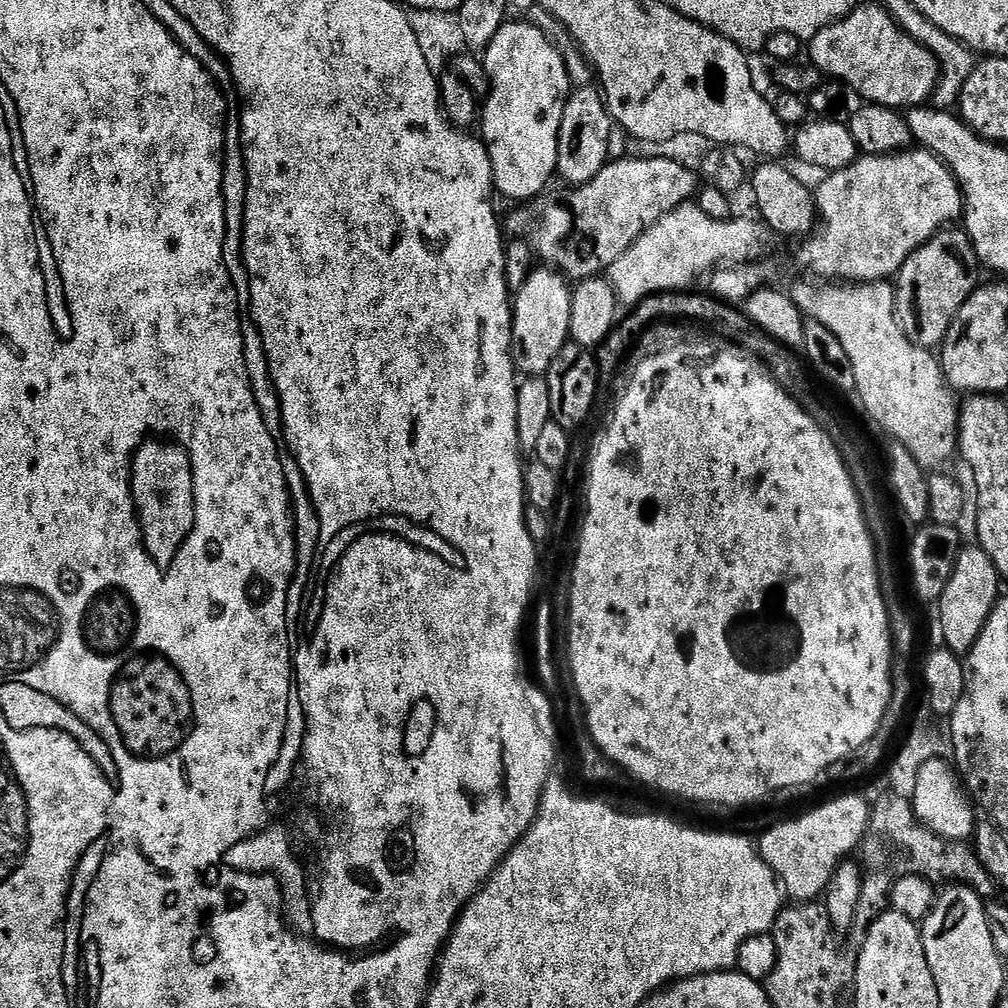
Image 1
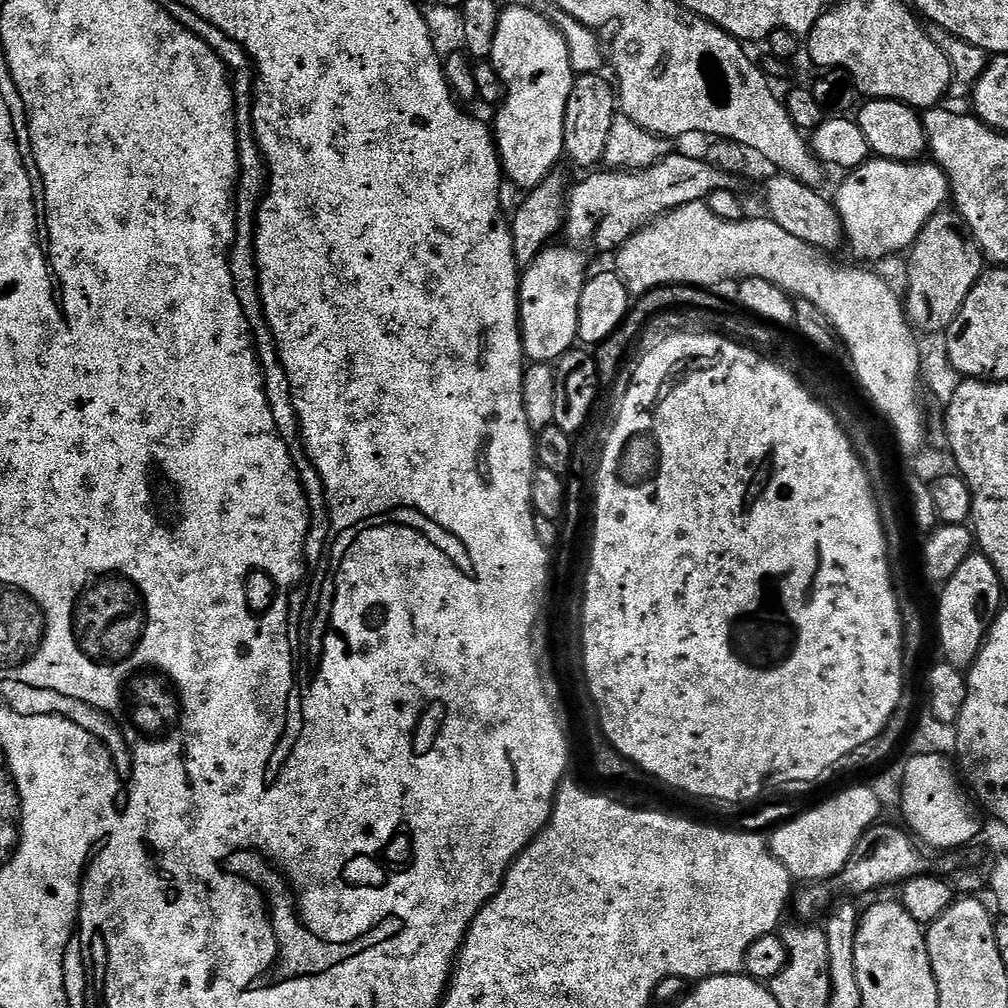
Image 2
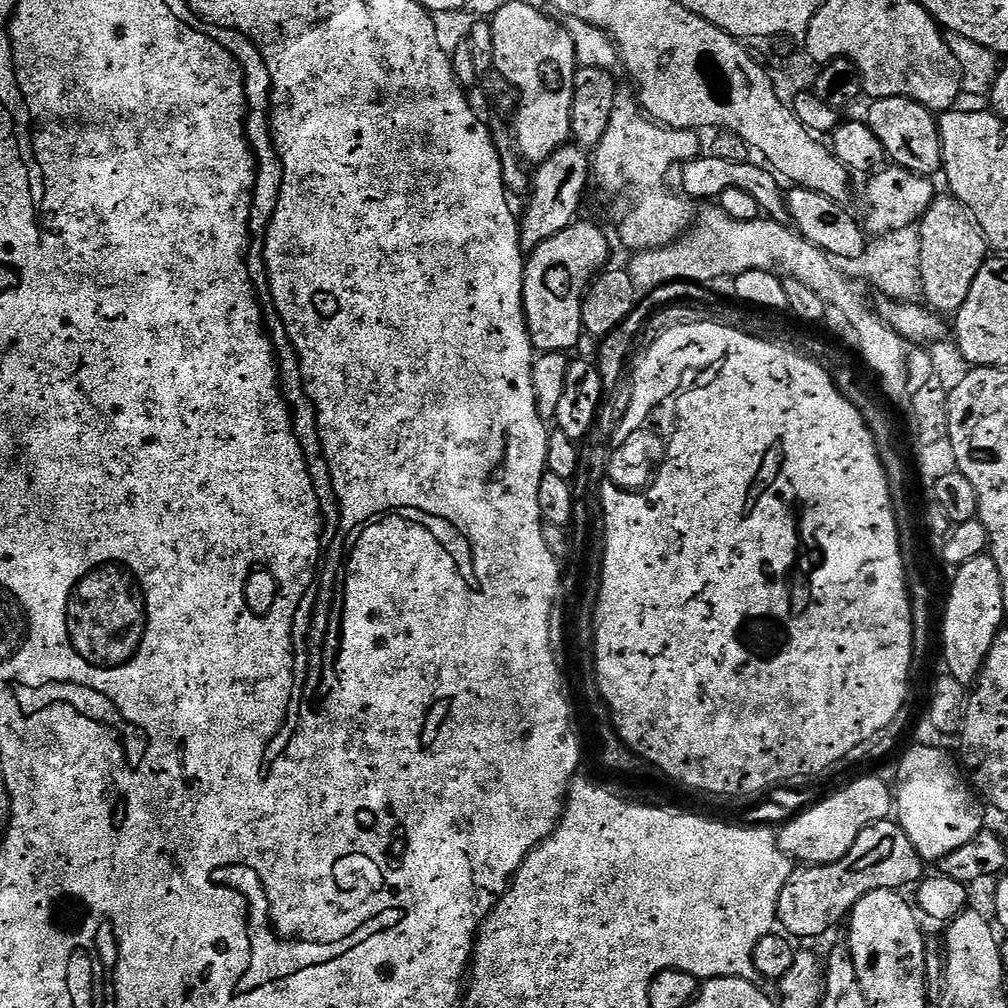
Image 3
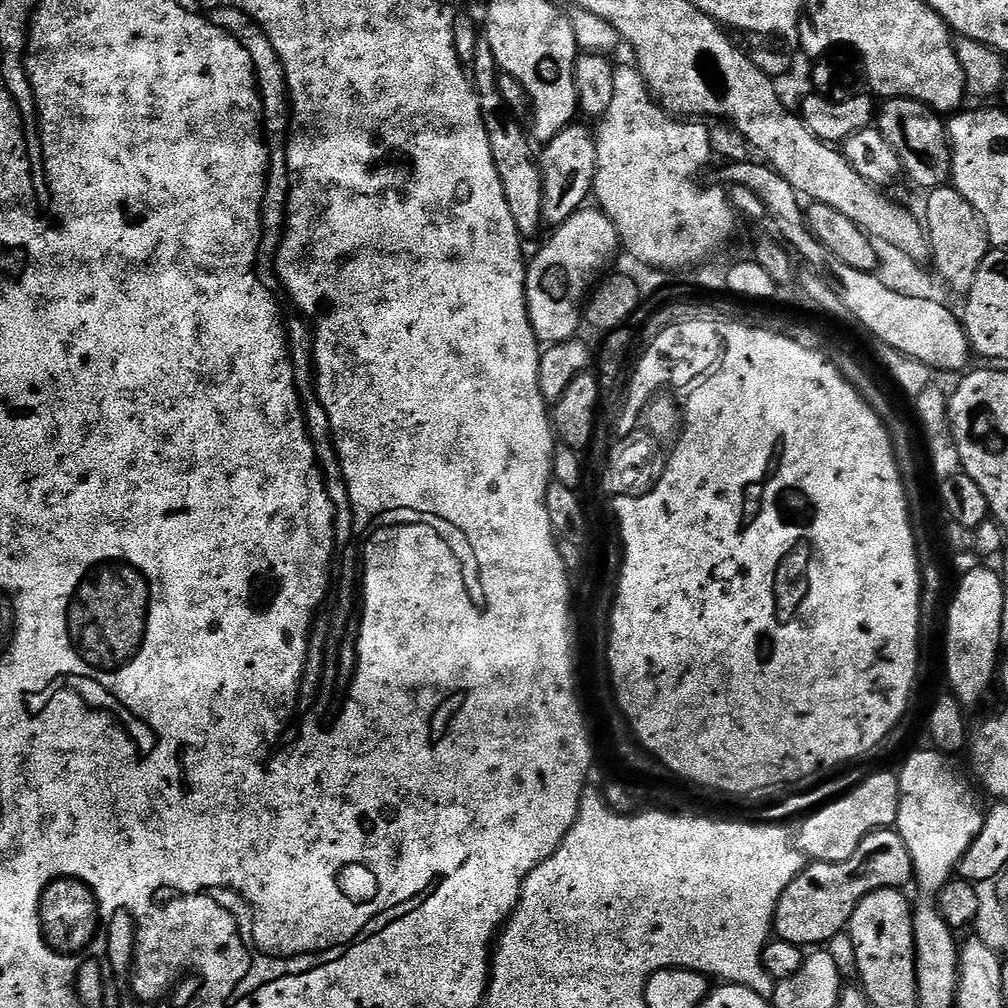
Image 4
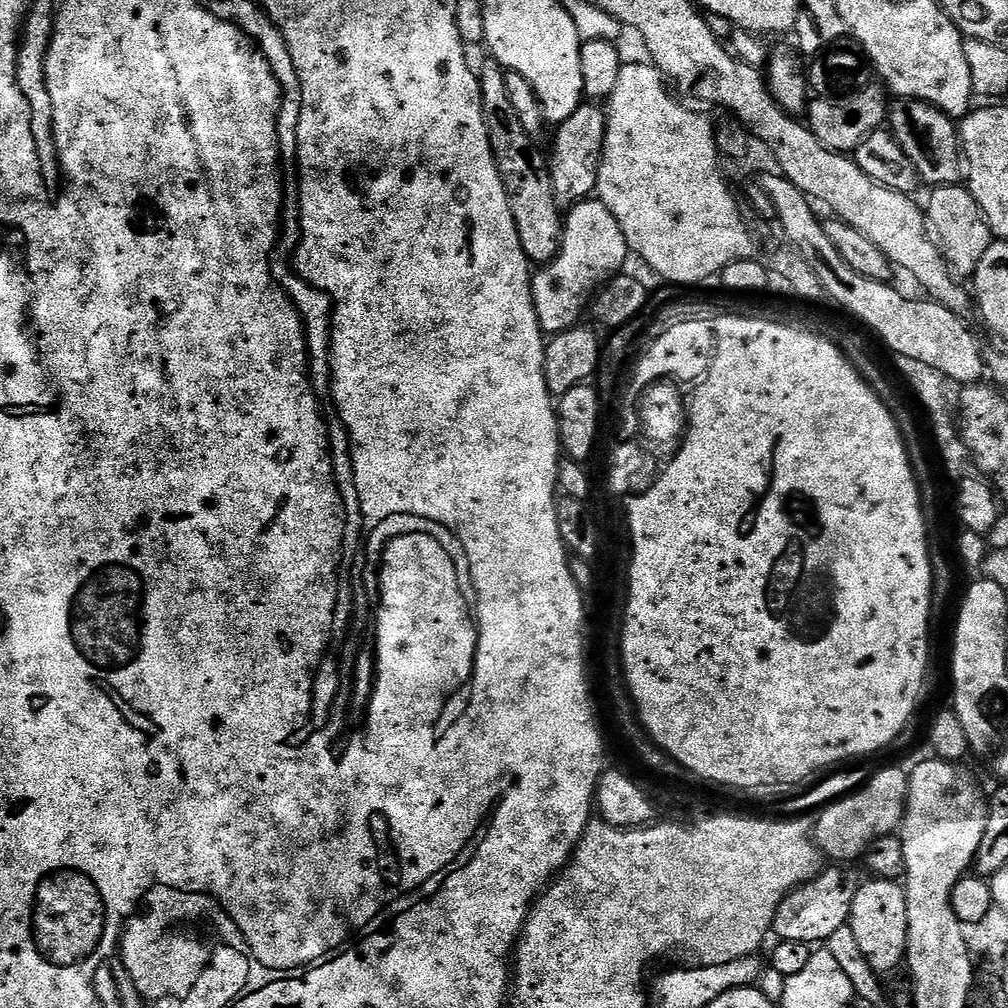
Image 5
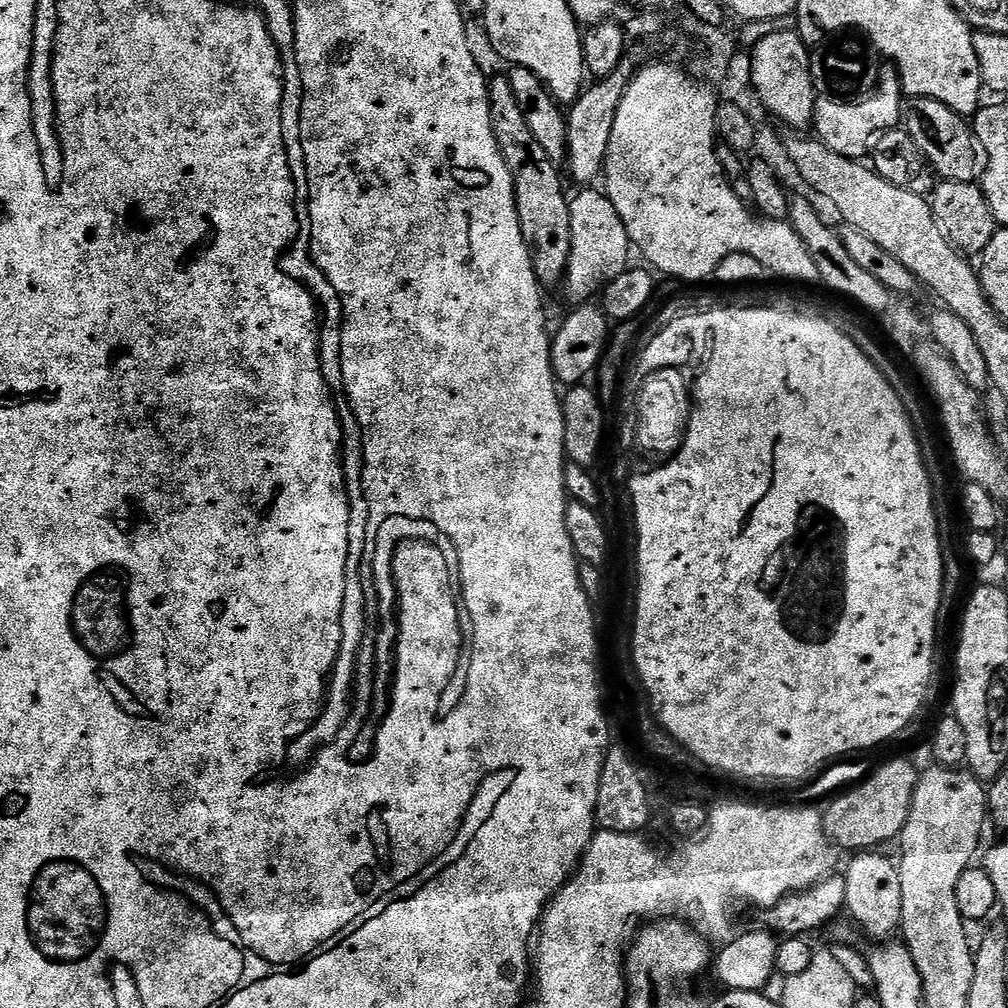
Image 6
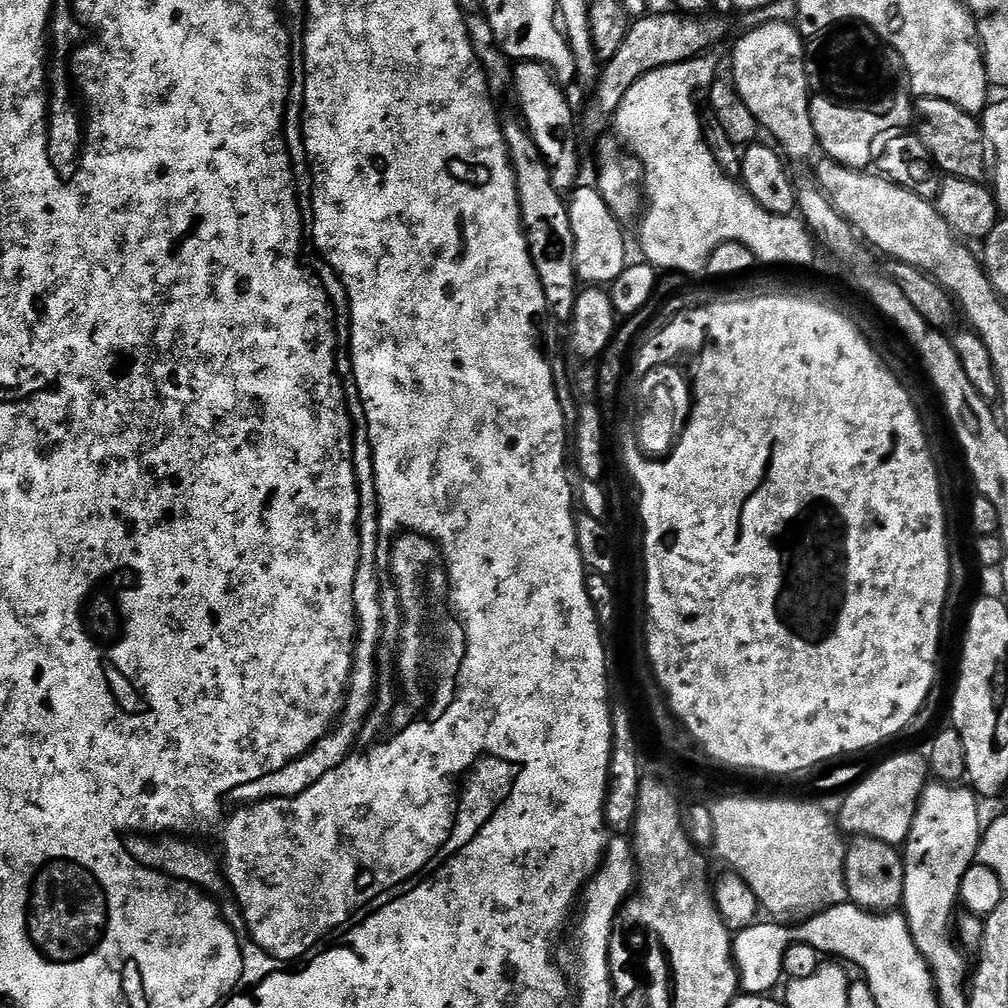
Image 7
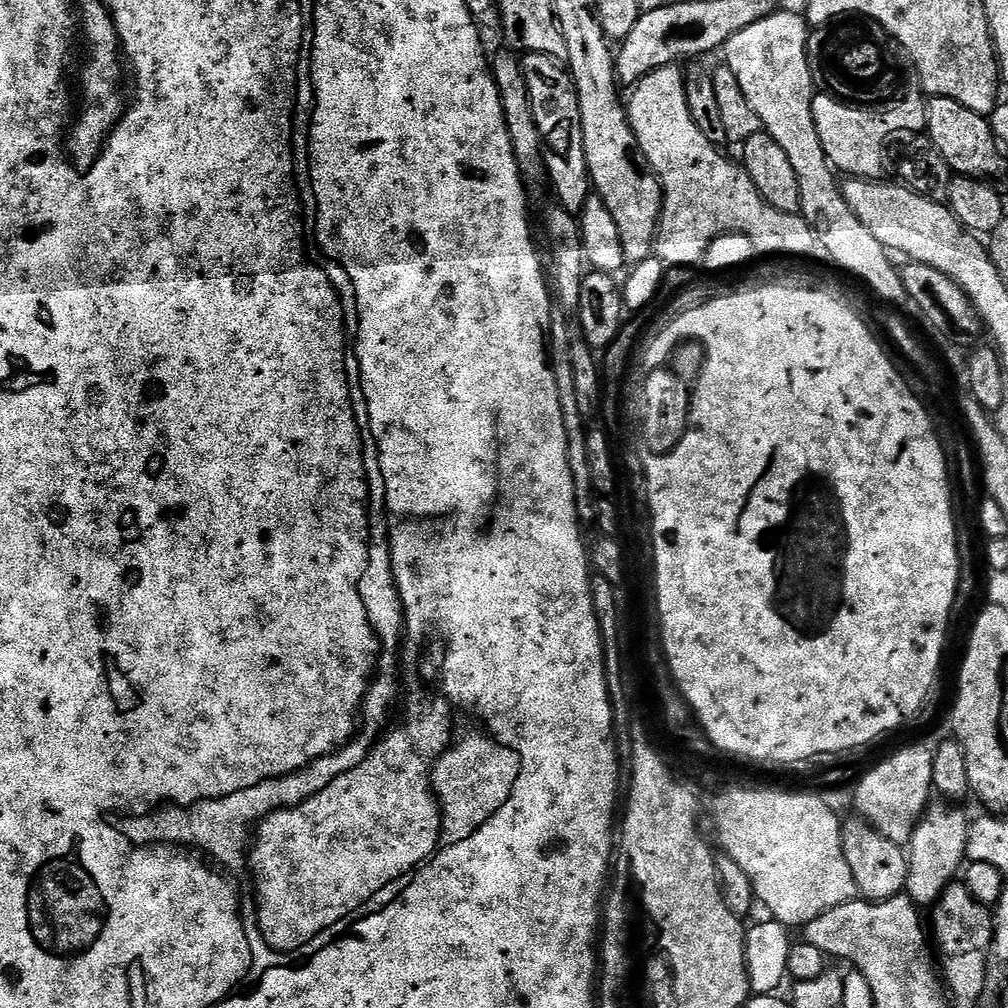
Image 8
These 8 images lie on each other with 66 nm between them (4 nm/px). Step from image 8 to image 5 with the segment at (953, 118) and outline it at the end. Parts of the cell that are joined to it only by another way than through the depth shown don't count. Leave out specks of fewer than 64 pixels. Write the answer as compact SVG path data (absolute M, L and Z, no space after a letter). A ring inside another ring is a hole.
M896 98L887 109L886 124L898 146L906 150L906 158L914 162L925 185L961 183L962 145L958 124L953 117L946 115L941 108L926 103L925 100Z

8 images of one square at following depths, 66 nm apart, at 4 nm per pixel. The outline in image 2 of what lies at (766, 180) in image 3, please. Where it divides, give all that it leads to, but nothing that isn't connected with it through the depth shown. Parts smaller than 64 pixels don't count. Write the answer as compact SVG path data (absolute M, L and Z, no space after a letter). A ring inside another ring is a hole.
M669 154L660 160L656 164L651 164L649 168L638 168L635 170L592 170L587 173L588 176L585 178L581 184L573 183L571 185L569 194L568 194L568 206L566 209L566 236L568 232L567 243L572 246L580 246L576 244L593 244L600 252L609 252L609 254L615 253L617 250L622 247L626 241L629 240L631 236L636 235L641 228L647 228L653 220L660 219L661 216L673 212L675 208L681 208L686 206L690 202L698 202L699 200L707 201L710 194L714 194L714 190L719 188L732 188L734 182L732 182L733 177L729 173L721 172L719 168L715 168L712 164L708 163L707 159L700 158L700 160L695 160L692 156L675 156L675 154Z

